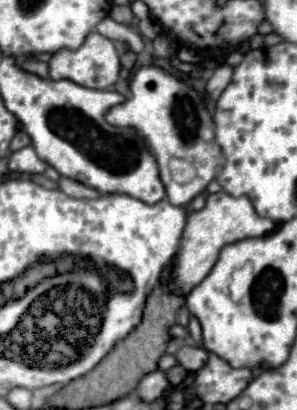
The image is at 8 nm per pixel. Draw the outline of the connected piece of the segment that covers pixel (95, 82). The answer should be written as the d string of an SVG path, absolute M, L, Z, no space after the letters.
M91 31L83 45L75 51L61 49L49 59L49 77L51 79L69 79L77 85L91 87L91 89L105 89L111 87L119 79L119 55L115 45L97 31Z

